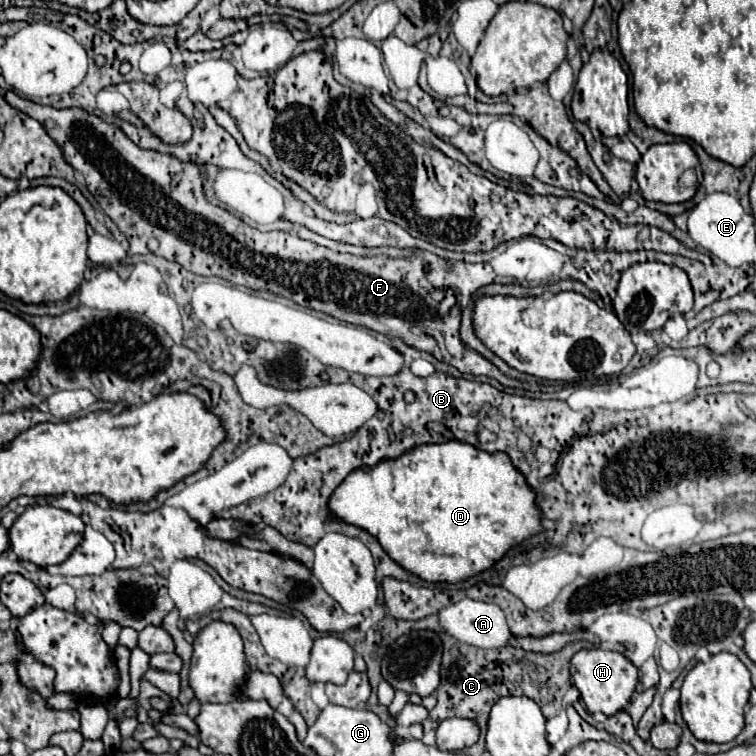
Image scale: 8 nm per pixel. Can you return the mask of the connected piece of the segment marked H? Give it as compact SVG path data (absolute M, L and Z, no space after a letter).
M597 647L581 649L579 653L575 653L575 657L571 659L571 677L589 713L601 711L605 715L615 715L617 711L625 709L637 687L637 667L627 657L623 657L623 653Z

